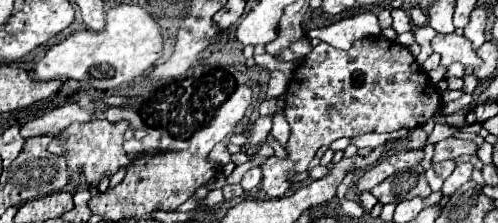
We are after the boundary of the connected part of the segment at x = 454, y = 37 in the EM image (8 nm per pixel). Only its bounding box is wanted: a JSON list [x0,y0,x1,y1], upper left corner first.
[432,34,482,66]

